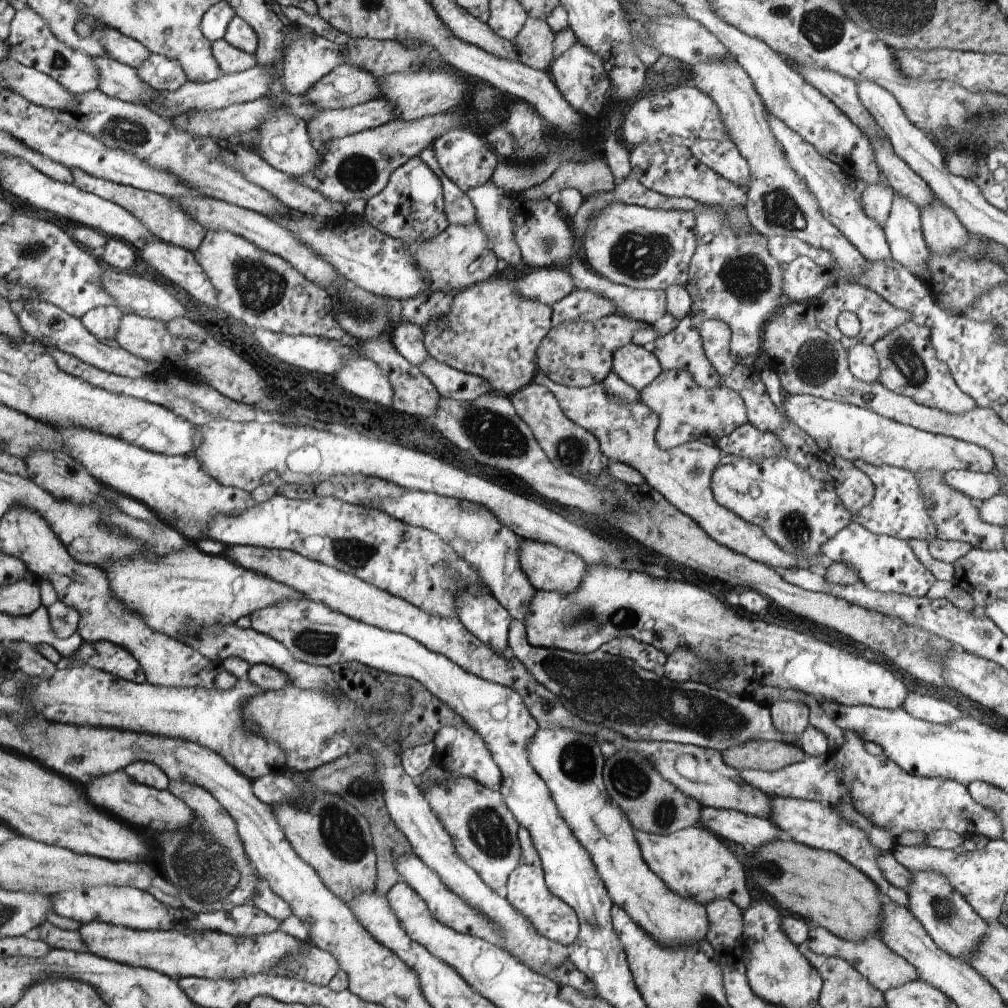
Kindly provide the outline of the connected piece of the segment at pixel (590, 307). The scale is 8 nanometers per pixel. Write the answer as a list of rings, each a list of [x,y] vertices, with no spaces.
[[[576,289],[551,307],[553,327],[558,326],[561,322],[594,322],[604,316],[618,313],[618,308],[612,300],[608,300],[600,294],[594,294],[594,292]]]

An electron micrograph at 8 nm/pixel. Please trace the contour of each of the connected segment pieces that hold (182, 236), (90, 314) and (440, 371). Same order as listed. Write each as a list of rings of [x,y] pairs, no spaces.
[[[78,168],[69,169],[74,176],[74,185],[127,209],[128,212],[132,213],[132,216],[136,217],[136,220],[140,220],[152,232],[154,237],[166,243],[181,246],[193,254],[203,243],[204,237],[207,235],[203,225],[192,216],[188,216],[188,213],[182,210],[182,206],[178,206],[176,202],[172,202],[167,196],[137,189],[132,185],[121,185],[102,180],[101,178],[90,176],[90,174],[86,174],[84,170],[78,170]]]
[[[116,305],[107,307],[96,307],[81,316],[84,328],[100,339],[116,338],[116,332],[119,331],[124,312]]]
[[[430,354],[419,368],[423,371],[424,376],[429,377],[432,384],[435,384],[435,387],[439,389],[442,398],[450,397],[460,402],[466,402],[493,392],[490,384],[481,376],[468,374],[443,362],[438,362]]]

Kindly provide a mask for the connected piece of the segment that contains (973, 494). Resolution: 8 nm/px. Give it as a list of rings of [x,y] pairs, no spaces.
[[[952,469],[944,473],[944,480],[950,488],[960,490],[975,502],[988,500],[992,496],[1004,495],[1002,482],[996,474],[974,472],[968,469]]]

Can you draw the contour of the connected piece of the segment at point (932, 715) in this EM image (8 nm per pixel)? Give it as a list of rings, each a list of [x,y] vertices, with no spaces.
[[[908,692],[901,707],[916,718],[938,724],[950,724],[963,717],[961,710],[950,702],[922,692]]]

